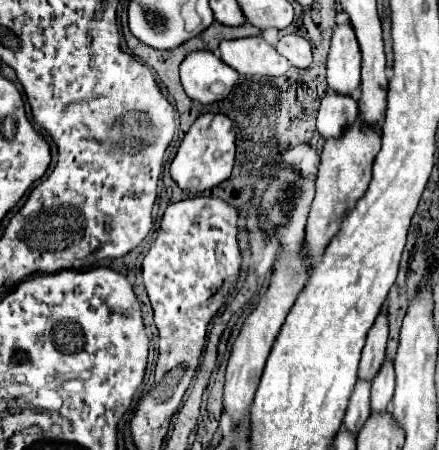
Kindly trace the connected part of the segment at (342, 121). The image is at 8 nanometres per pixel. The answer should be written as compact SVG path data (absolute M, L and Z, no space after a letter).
M328 92L318 108L316 128L324 138L338 138L358 116L358 104L352 96Z

